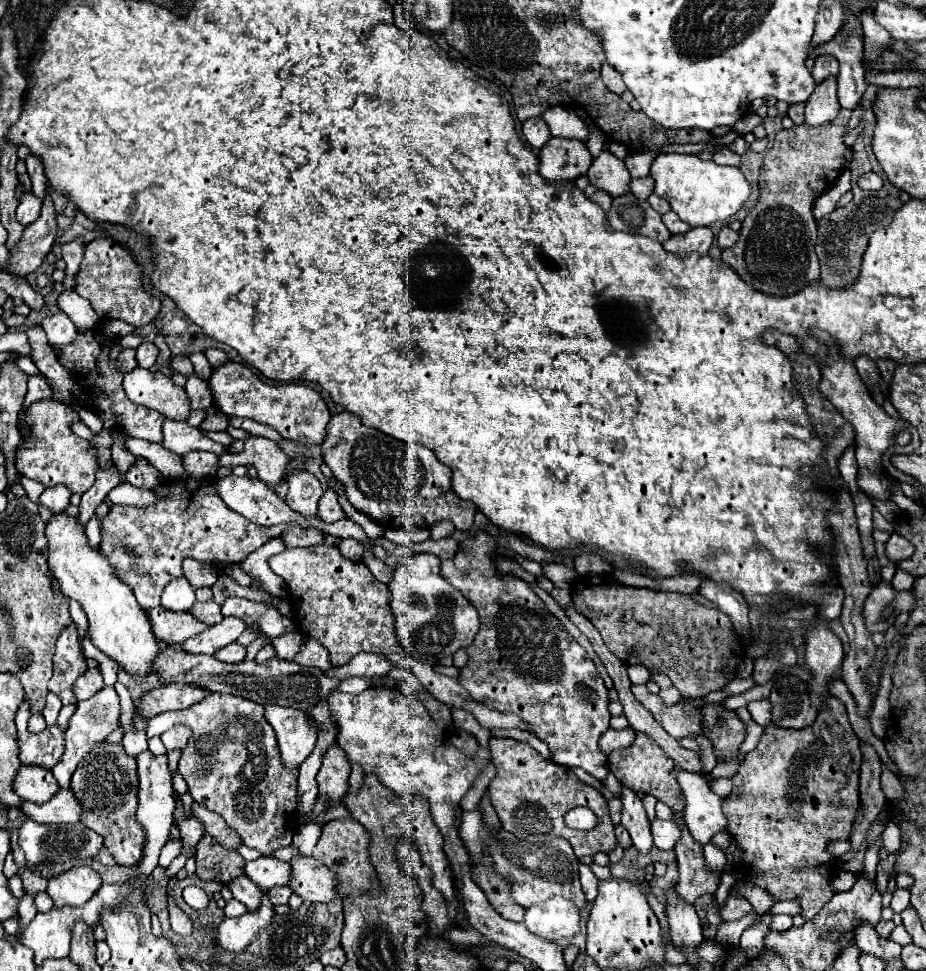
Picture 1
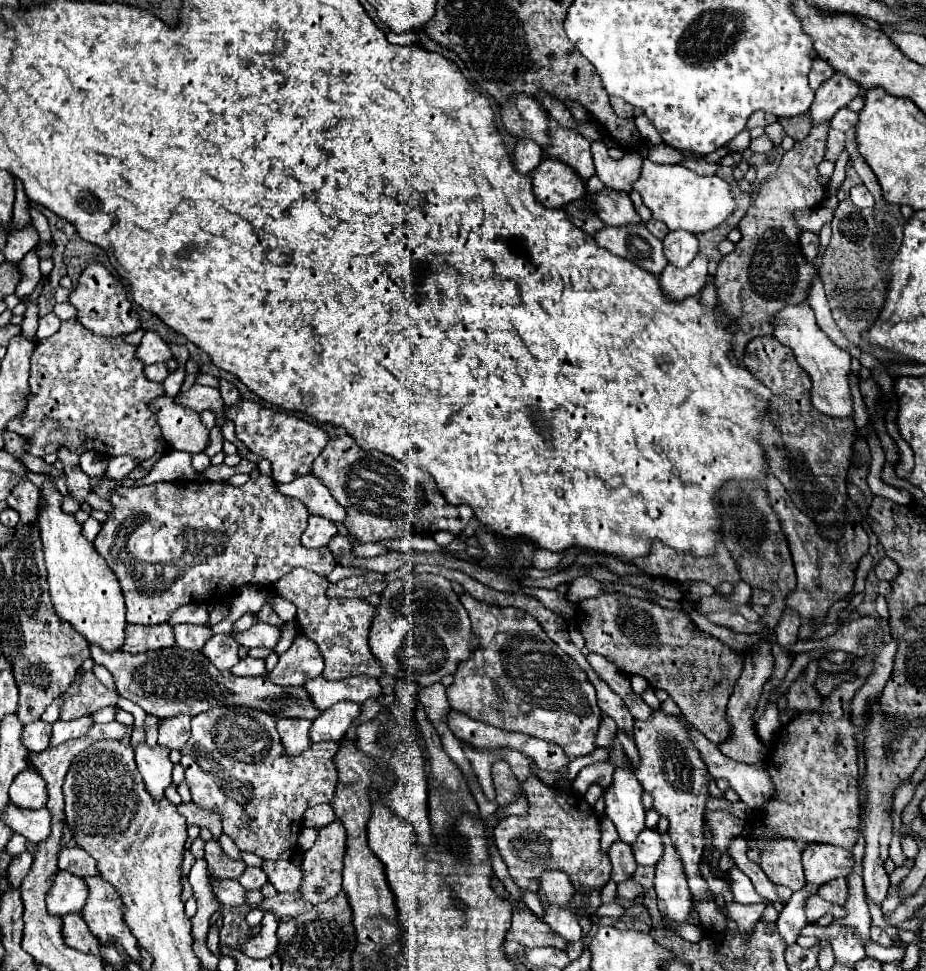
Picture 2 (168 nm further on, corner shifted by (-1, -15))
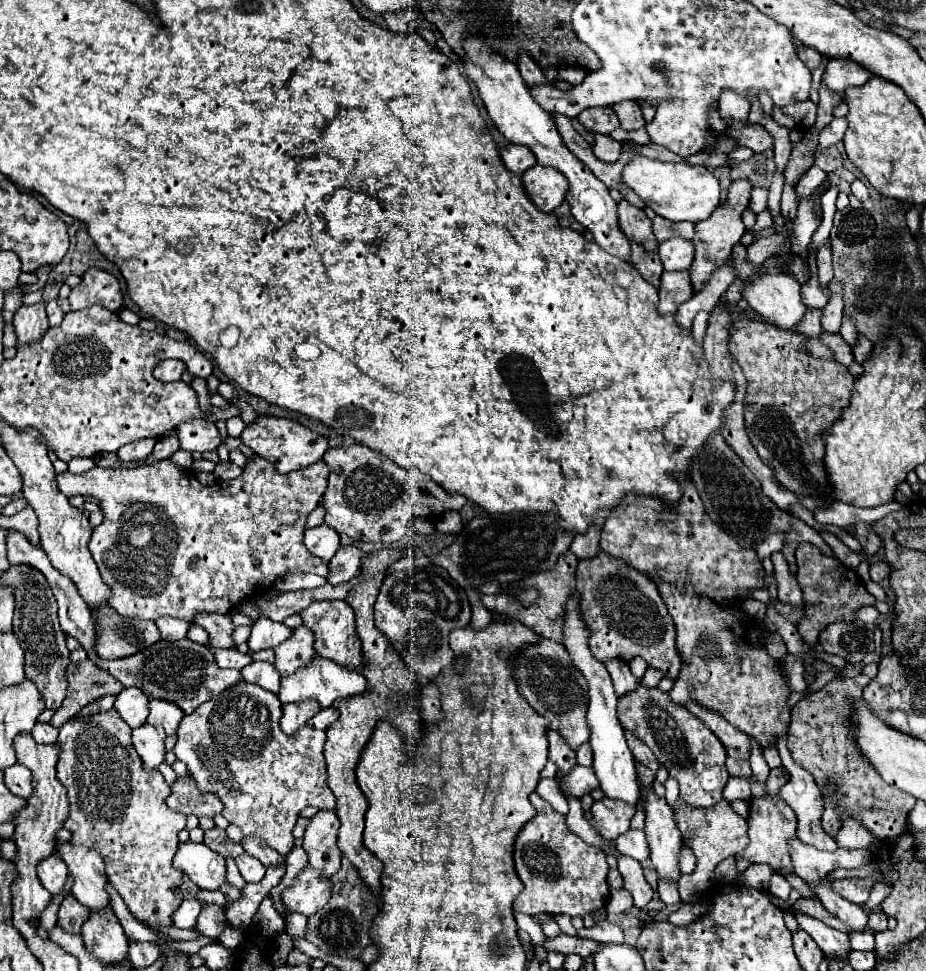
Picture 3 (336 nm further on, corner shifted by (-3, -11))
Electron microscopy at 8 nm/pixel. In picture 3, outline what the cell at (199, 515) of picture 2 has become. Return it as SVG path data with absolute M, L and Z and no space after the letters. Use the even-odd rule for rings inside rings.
M253 455L237 479L215 481L213 485L201 485L193 471L177 467L171 459L163 459L149 467L93 467L81 475L63 471L57 475L57 487L63 495L91 495L101 503L105 521L93 529L89 551L103 581L111 587L109 607L123 617L153 621L169 615L193 623L199 613L225 615L241 601L255 599L285 573L301 571L321 577L329 573L327 563L309 555L303 547L305 521L321 503L327 477L329 469L323 459L301 471L281 475L267 459Z

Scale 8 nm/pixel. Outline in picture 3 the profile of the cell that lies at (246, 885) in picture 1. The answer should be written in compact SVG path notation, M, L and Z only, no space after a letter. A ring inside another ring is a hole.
M179 843L173 867L183 871L199 889L219 889L225 883L225 861L203 843Z

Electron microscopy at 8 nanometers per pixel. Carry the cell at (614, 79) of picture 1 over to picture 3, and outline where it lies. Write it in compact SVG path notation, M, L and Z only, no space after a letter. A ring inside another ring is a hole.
M623 101L623 103L617 103L613 105L619 121L621 121L621 127L631 131L631 129L641 129L645 127L645 119L643 119L643 113L639 109L639 105L635 101Z

